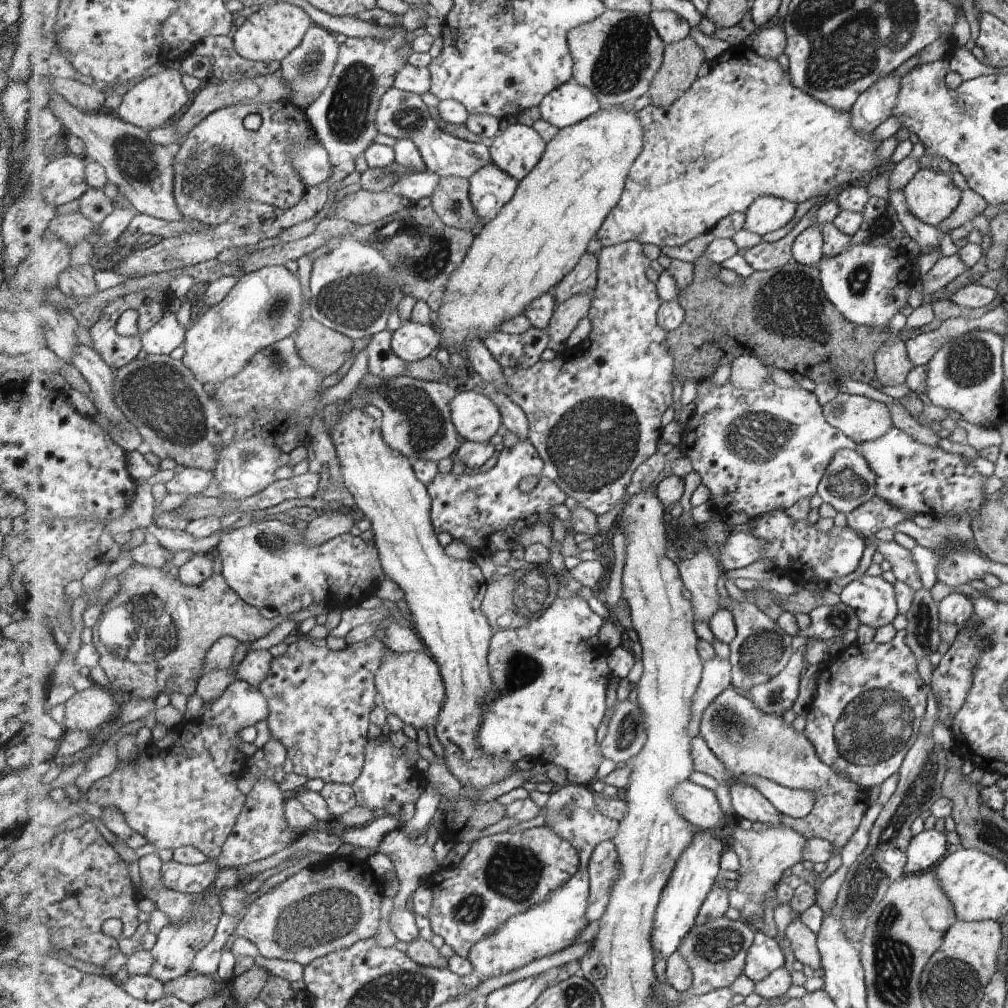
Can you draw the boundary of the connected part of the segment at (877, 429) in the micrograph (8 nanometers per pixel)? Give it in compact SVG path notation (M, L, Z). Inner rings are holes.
M840 393L825 410L831 425L858 443L876 440L893 426L888 406L868 396Z

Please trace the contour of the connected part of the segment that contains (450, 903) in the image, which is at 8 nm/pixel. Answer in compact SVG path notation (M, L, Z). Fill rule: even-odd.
M534 827L517 833L498 833L475 841L463 861L451 867L442 867L444 880L434 880L434 902L430 912L435 934L442 936L456 953L468 957L472 947L484 937L495 933L511 916L534 909L550 893L574 878L582 865L579 850L552 827Z

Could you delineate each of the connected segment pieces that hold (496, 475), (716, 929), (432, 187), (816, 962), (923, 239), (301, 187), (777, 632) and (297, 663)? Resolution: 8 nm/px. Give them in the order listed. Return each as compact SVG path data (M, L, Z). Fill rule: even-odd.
M520 441L516 446L505 448L499 454L498 462L488 471L467 470L462 474L440 473L427 487L433 500L431 517L437 530L449 532L453 538L464 542L473 552L484 557L492 557L498 550L516 550L526 548L521 542L523 532L530 525L550 522L556 518L556 508L566 504L569 494L546 473L546 459L540 449L531 441ZM528 476L537 476L539 483L529 492L522 490L522 480Z
M728 916L708 921L692 929L680 952L692 965L694 984L688 990L682 991L682 996L705 995L724 987L732 987L738 977L745 973L747 958L757 936L758 930L752 923L741 918L735 921Z
M431 170L424 173L412 172L400 180L399 184L394 187L393 192L409 198L416 204L422 198L428 198L428 196L432 198L442 179L443 177Z
M800 916L790 924L786 936L792 942L792 950L796 959L809 965L815 971L823 966L823 956L820 952L819 934L814 932Z
M903 189L890 190L888 200L895 208L898 220L902 223L909 237L919 243L922 254L930 252L935 247L940 248L939 242L942 239L942 230L922 222L911 214L905 201Z
M290 100L262 104L232 105L213 112L203 120L176 149L174 159L175 191L181 213L186 218L198 219L208 226L218 226L231 220L246 204L258 201L282 208L296 206L307 193L307 183L291 157L291 150L320 141L311 127L306 110L294 108ZM250 114L260 114L263 120L258 130L246 128Z
M731 598L724 599L723 606L730 609L737 618L739 633L731 644L733 664L733 684L744 694L749 694L758 684L766 684L780 676L789 667L794 656L792 653L792 635L788 634L779 621L772 620L766 612L762 612L753 599L745 602Z
M300 635L286 654L276 657L270 676L259 686L269 698L271 716L268 720L272 736L281 740L289 750L294 771L304 778L322 778L327 783L352 785L363 776L370 739L371 716L376 705L377 674L383 660L392 653L382 639L376 637L347 645L346 649L330 649L328 640Z

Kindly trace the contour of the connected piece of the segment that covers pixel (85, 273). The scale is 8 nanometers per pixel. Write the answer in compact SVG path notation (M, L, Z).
M93 261L83 266L70 266L60 275L59 292L86 297L99 292L94 276L96 276L96 270L94 270Z

